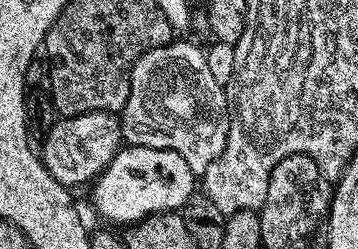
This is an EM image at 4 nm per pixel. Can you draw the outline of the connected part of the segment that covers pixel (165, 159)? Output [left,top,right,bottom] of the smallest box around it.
[91,145,198,227]

